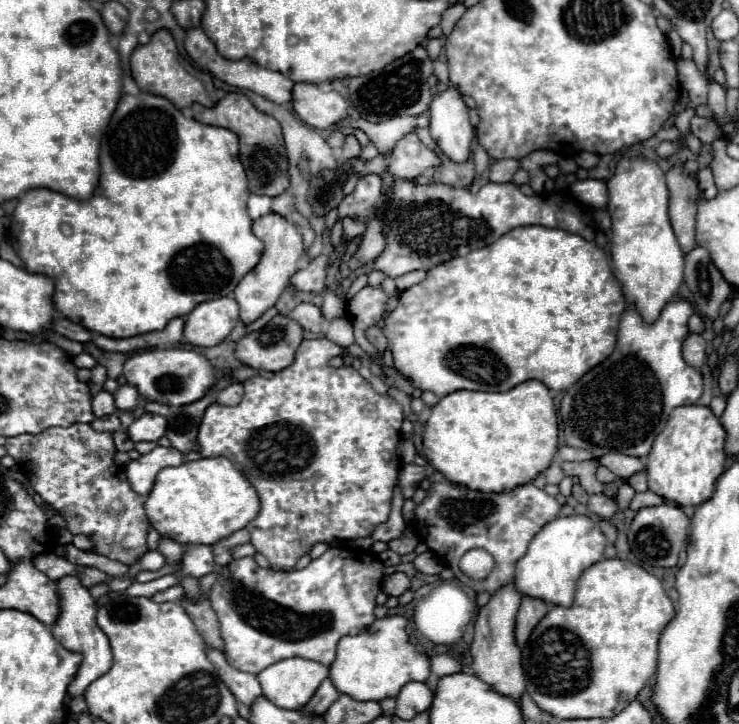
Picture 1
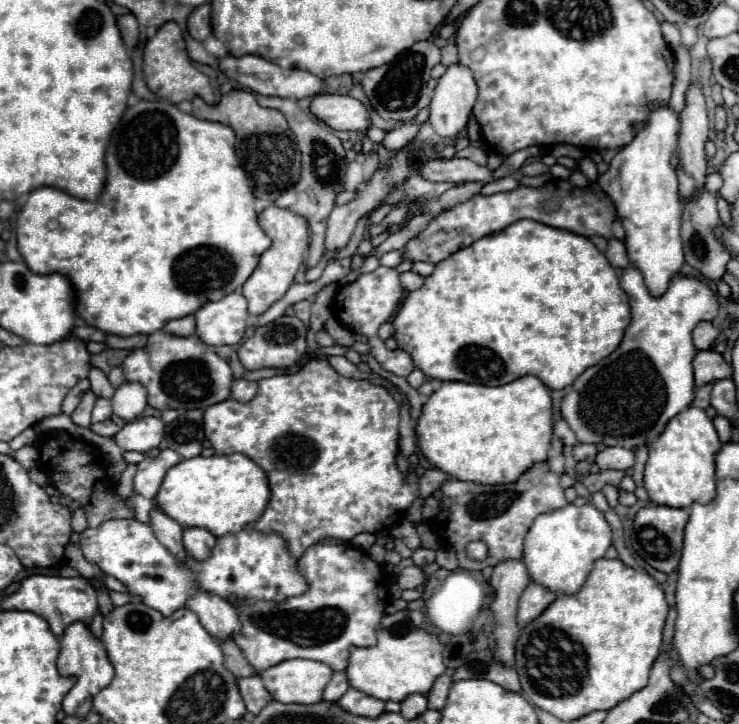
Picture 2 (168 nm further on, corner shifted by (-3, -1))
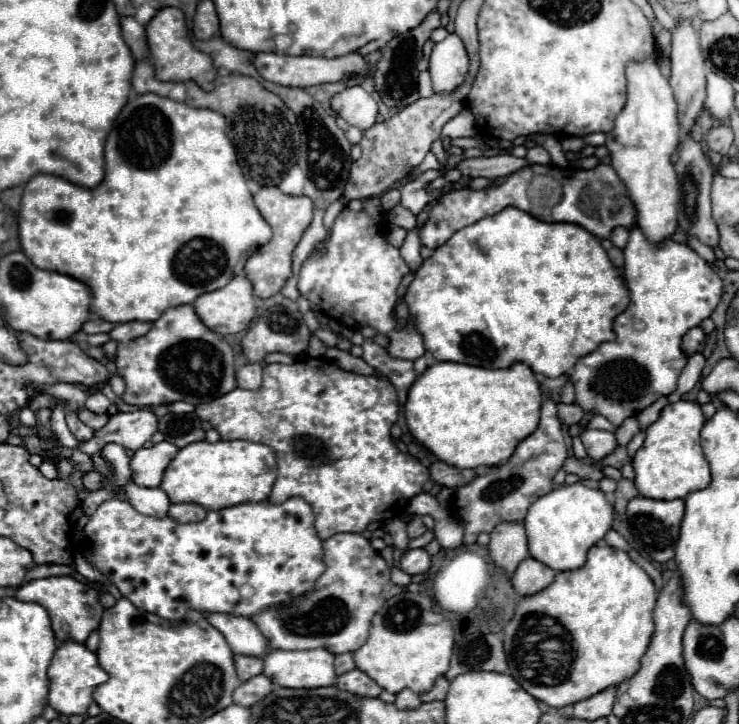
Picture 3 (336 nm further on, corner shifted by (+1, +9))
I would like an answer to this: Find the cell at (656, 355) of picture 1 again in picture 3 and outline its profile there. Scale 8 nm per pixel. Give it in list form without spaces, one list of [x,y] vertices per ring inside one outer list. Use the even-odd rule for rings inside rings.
[[[634,227],[630,231],[630,239],[624,249],[624,279],[630,291],[630,305],[614,319],[616,339],[602,343],[594,353],[582,357],[574,367],[574,375],[570,375],[576,387],[576,403],[584,411],[604,415],[616,427],[626,417],[638,415],[658,397],[674,393],[678,375],[688,361],[688,357],[680,349],[682,335],[710,317],[722,295],[720,277],[716,275],[712,265],[704,261],[694,249],[684,243],[676,243],[674,239],[664,239],[658,245],[650,243],[640,227]]]

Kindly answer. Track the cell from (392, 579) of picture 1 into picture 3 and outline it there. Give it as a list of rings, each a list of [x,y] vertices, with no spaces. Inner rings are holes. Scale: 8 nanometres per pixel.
[[[408,549],[400,559],[400,569],[408,575],[426,573],[430,569],[430,555],[426,549]]]

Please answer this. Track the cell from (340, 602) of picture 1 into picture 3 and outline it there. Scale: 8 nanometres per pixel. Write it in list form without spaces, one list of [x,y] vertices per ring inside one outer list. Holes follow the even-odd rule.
[[[336,533],[330,539],[326,539],[324,541],[324,561],[326,561],[326,573],[316,581],[314,591],[294,599],[290,605],[266,609],[260,615],[252,617],[252,621],[258,625],[258,629],[262,629],[262,633],[266,633],[266,637],[270,637],[270,649],[316,649],[316,647],[322,647],[334,655],[356,651],[358,647],[362,647],[366,643],[370,621],[378,613],[378,609],[384,605],[386,597],[390,593],[394,593],[394,589],[396,589],[396,595],[404,591],[404,587],[400,587],[400,585],[394,587],[394,583],[390,583],[388,563],[370,545],[370,541],[366,537],[362,537],[360,533]]]

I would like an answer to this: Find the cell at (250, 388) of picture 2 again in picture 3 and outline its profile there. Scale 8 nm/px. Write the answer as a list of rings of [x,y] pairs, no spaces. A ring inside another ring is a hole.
[[[248,363],[236,371],[236,383],[240,389],[258,389],[262,385],[262,365]]]

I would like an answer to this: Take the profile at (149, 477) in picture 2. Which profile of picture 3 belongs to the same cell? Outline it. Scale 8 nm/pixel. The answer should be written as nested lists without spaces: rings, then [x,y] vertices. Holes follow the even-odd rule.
[[[168,441],[138,449],[130,459],[134,483],[140,487],[158,487],[168,463],[176,457],[176,453],[178,447],[170,445]]]

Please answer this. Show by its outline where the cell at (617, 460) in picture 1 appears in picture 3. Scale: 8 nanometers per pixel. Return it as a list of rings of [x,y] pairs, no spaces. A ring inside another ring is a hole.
[[[584,429],[580,433],[580,439],[588,451],[588,457],[594,459],[594,461],[600,461],[604,459],[606,455],[610,455],[618,443],[616,443],[616,437],[614,433],[610,431],[600,431],[600,429]]]

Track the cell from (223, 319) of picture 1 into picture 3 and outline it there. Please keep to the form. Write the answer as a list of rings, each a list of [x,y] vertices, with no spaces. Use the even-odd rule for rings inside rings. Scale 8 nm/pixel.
[[[238,275],[226,287],[198,297],[194,309],[202,323],[220,335],[244,331],[256,317],[252,283],[246,275]]]

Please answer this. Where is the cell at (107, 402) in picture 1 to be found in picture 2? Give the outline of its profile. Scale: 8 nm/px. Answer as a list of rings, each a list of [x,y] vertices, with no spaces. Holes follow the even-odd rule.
[[[98,397],[96,399],[96,405],[94,405],[94,411],[92,411],[92,421],[106,421],[112,417],[112,407],[110,407],[110,399],[104,399],[104,397]]]

